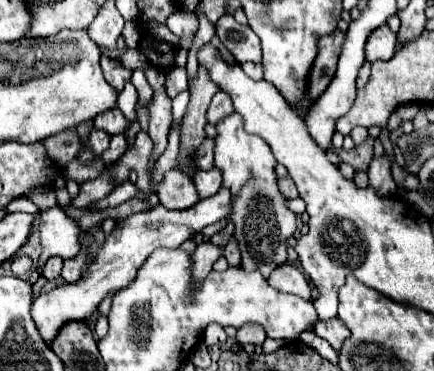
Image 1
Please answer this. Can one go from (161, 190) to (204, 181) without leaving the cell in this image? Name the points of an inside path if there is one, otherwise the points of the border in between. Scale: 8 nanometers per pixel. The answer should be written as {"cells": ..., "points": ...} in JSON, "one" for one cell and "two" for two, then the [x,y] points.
{"cells":"two","points":[[192,177],[193,182],[195,183],[195,188],[199,193],[200,199]]}

